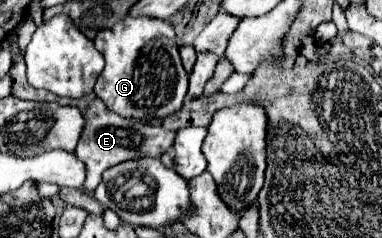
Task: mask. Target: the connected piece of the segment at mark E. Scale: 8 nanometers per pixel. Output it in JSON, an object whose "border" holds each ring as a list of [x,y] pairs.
{"border":[[[93,92],[83,96],[83,98],[69,100],[67,104],[77,106],[81,110],[81,114],[85,116],[85,126],[83,126],[79,144],[75,148],[75,156],[87,168],[87,178],[85,178],[83,188],[89,194],[97,188],[97,184],[101,182],[101,174],[107,168],[111,168],[115,164],[121,164],[125,160],[143,158],[143,156],[159,158],[175,142],[175,132],[169,132],[161,126],[149,126],[149,124],[143,124],[143,122],[137,122],[137,120],[125,120],[125,118],[117,116],[115,112],[109,112],[109,108],[105,108],[105,104],[101,104],[101,100],[97,100],[97,96]]]}

